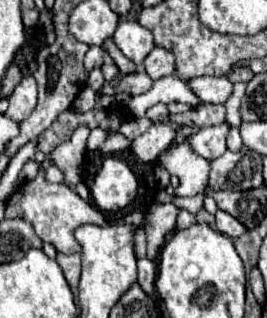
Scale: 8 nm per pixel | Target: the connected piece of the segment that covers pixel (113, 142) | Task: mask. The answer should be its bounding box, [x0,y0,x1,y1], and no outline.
[101,134,131,154]

